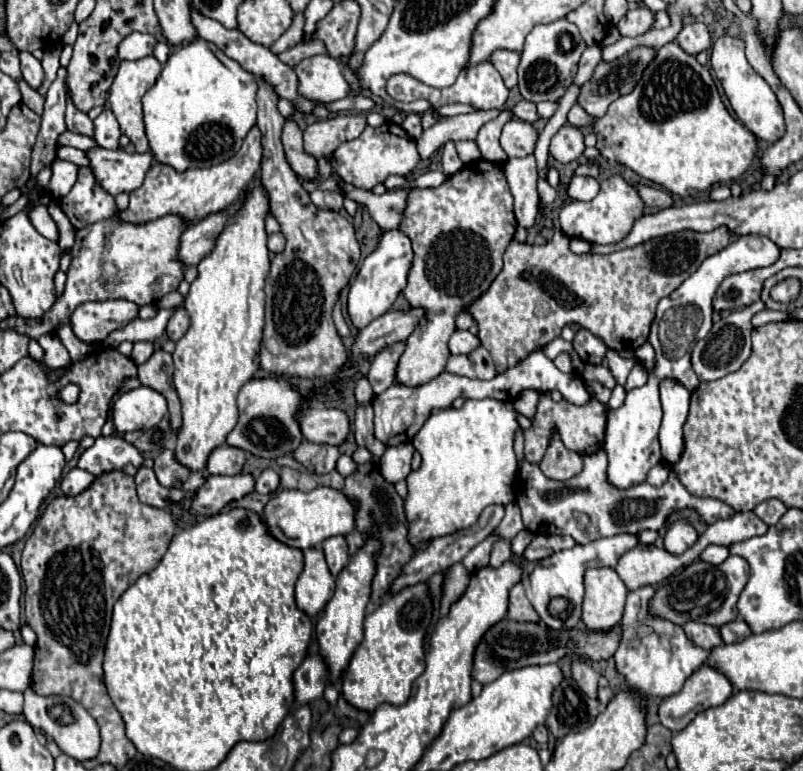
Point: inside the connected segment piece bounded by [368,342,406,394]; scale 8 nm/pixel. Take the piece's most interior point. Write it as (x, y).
(383, 368)

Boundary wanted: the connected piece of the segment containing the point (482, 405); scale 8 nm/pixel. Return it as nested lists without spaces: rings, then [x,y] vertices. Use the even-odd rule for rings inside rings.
[[[494,398],[466,400],[460,410],[446,408],[434,412],[420,432],[414,436],[412,444],[422,456],[422,466],[410,472],[406,478],[408,496],[404,500],[406,520],[408,520],[408,540],[416,550],[422,550],[430,540],[438,536],[448,536],[462,528],[470,528],[478,522],[482,510],[490,504],[510,504],[514,502],[514,478],[518,470],[518,460],[514,454],[514,432],[518,428],[516,410],[510,402],[500,402]]]

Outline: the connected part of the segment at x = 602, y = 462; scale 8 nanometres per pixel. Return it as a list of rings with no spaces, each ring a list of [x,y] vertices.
[[[598,450],[592,456],[584,456],[584,470],[580,474],[576,474],[570,480],[556,482],[546,478],[538,468],[538,464],[530,464],[524,460],[516,480],[516,502],[522,510],[522,522],[526,530],[534,534],[560,534],[560,536],[566,534],[572,536],[578,544],[588,544],[592,540],[624,532],[638,534],[640,530],[658,530],[664,524],[666,516],[678,508],[688,508],[688,506],[696,508],[700,518],[708,524],[736,514],[722,500],[692,496],[678,482],[674,472],[670,472],[668,482],[660,488],[642,482],[622,490],[614,488],[606,480],[606,468],[608,468],[606,452]]]

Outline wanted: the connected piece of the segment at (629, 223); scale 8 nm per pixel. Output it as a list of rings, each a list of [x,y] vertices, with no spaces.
[[[612,176],[600,184],[600,192],[594,200],[564,204],[564,210],[560,210],[560,228],[568,238],[582,238],[590,244],[616,244],[630,232],[638,216],[644,216],[644,204],[638,190],[622,176]]]

